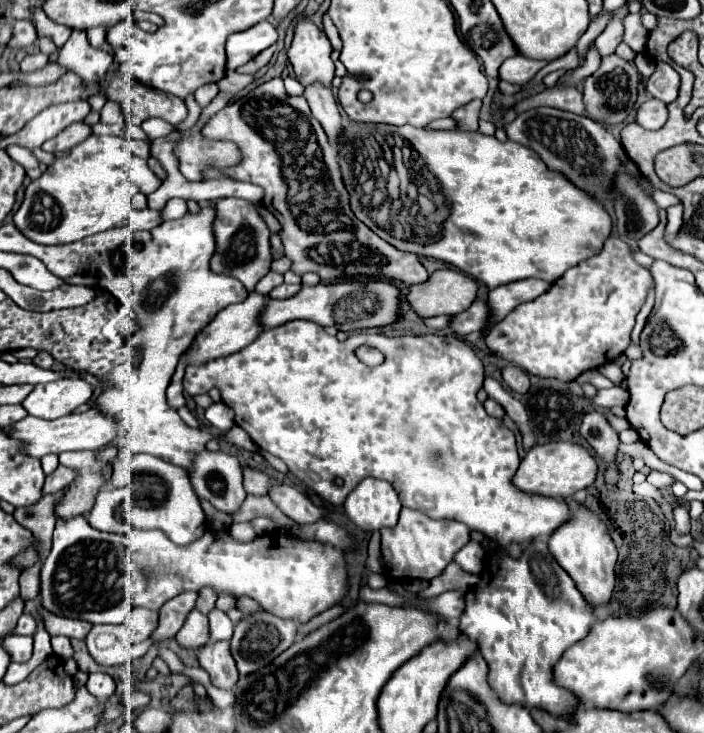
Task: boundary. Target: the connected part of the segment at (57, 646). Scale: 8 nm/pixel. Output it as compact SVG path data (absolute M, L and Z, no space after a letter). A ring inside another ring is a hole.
M54 636L54 638L52 638L52 648L54 648L54 652L56 652L58 656L62 656L64 660L74 658L72 644L70 644L70 640L68 640L66 636Z

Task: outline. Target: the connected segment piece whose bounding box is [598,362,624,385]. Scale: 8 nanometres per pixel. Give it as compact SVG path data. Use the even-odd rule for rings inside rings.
M610 362L610 364L606 364L606 366L600 366L598 368L604 376L608 376L608 378L615 384L619 385L620 382L624 379L624 374L622 369L617 364Z

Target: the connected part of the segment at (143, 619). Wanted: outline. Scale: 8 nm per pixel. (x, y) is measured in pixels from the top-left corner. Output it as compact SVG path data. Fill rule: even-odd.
M132 606L132 620L128 626L136 632L138 640L146 640L154 632L154 626L158 626L158 612L142 606Z

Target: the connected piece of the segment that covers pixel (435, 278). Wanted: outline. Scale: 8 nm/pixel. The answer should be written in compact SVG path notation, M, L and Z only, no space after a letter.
M452 268L434 272L426 282L410 286L406 302L420 316L458 314L466 310L476 298L476 280Z

